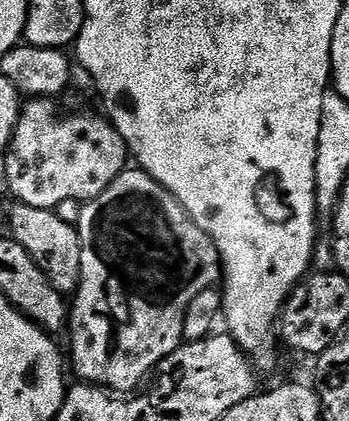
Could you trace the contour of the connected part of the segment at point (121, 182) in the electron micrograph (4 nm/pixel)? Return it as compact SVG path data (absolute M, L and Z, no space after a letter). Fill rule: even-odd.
M141 168L124 170L101 196L86 203L77 229L81 240L81 280L73 295L75 303L72 301L69 306L71 358L84 383L127 396L148 381L161 360L184 345L183 321L193 296L220 281L219 253L177 199Z

